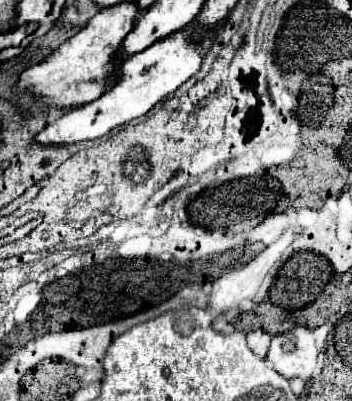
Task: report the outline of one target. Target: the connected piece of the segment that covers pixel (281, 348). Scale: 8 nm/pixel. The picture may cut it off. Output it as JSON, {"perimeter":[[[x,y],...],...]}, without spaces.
{"perimeter":[[[293,327],[273,337],[269,347],[269,363],[287,379],[303,375],[307,365],[319,365],[319,355],[313,331],[307,327]]]}

